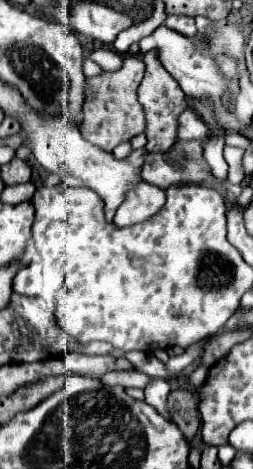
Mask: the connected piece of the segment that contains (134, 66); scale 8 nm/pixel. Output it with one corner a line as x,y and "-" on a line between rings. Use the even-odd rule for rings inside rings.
126,55
122,69
114,73
100,73
86,79
86,99
84,99
84,119
80,131
92,145
112,151
116,145
130,141
134,135
144,133
144,109
138,103
136,89
144,77
142,56

